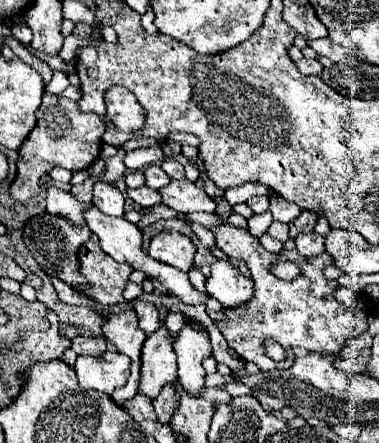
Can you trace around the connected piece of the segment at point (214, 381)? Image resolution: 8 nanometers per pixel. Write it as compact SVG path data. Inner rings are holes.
M218 373L212 375L206 375L205 377L205 386L206 387L220 387L224 384L233 383L236 380L231 376L221 376Z

